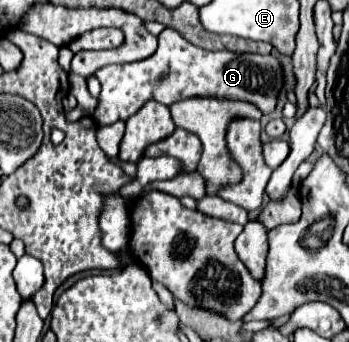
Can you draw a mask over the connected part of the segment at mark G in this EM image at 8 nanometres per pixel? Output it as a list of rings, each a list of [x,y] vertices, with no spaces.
[[[175,29],[159,35],[159,49],[149,59],[125,65],[107,65],[97,73],[101,81],[99,107],[93,113],[97,125],[113,125],[117,119],[127,121],[149,99],[173,105],[191,97],[215,97],[229,101],[247,101],[269,115],[277,107],[277,95],[283,89],[283,67],[273,55],[207,51],[183,39]]]

